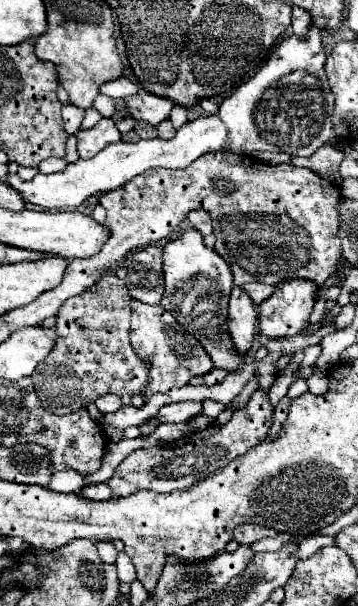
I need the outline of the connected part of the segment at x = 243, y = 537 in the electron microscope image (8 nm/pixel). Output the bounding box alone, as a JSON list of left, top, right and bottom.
[234,524,278,544]

